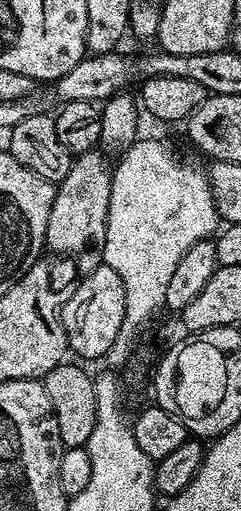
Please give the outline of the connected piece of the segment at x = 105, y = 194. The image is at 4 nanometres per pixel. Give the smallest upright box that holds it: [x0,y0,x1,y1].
[46,148,112,274]

